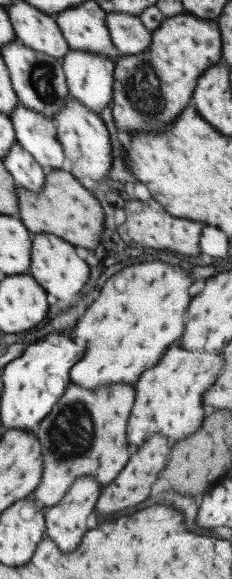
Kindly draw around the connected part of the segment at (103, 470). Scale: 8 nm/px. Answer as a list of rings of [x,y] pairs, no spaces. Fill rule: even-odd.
[[[122,383],[98,387],[96,391],[84,391],[82,387],[76,387],[76,385],[66,387],[62,397],[54,403],[48,415],[45,415],[44,419],[38,423],[38,429],[34,429],[36,437],[42,445],[44,463],[40,483],[30,493],[30,497],[34,498],[40,507],[44,506],[48,509],[60,501],[70,487],[70,483],[79,475],[92,476],[98,483],[102,483],[102,487],[116,477],[116,473],[122,469],[122,465],[127,462],[129,456],[128,447],[126,447],[126,424],[133,406],[134,393],[135,389],[132,389],[132,385],[122,385]]]

